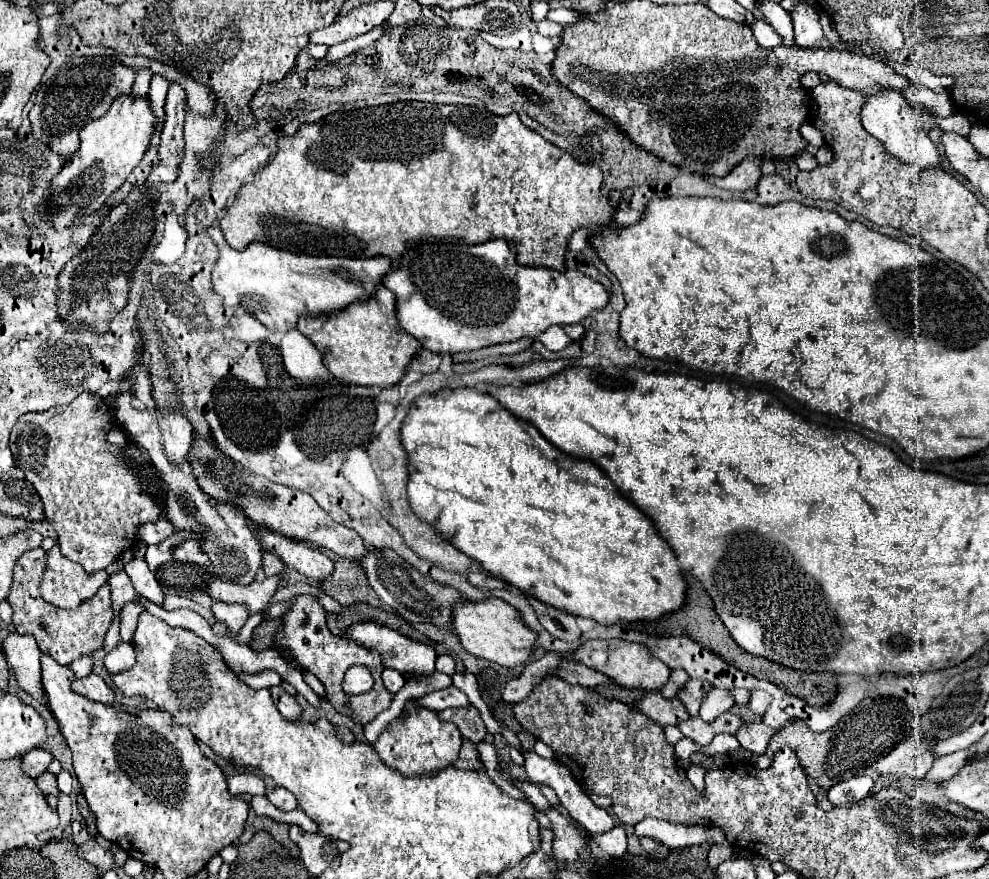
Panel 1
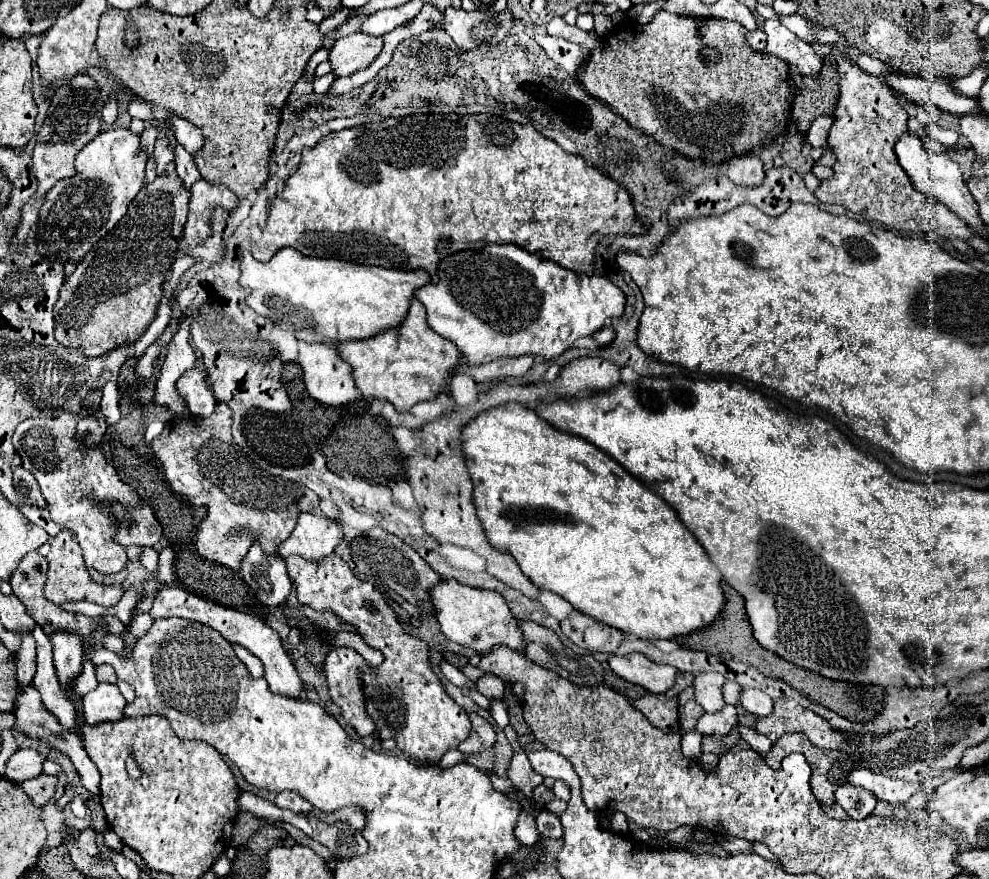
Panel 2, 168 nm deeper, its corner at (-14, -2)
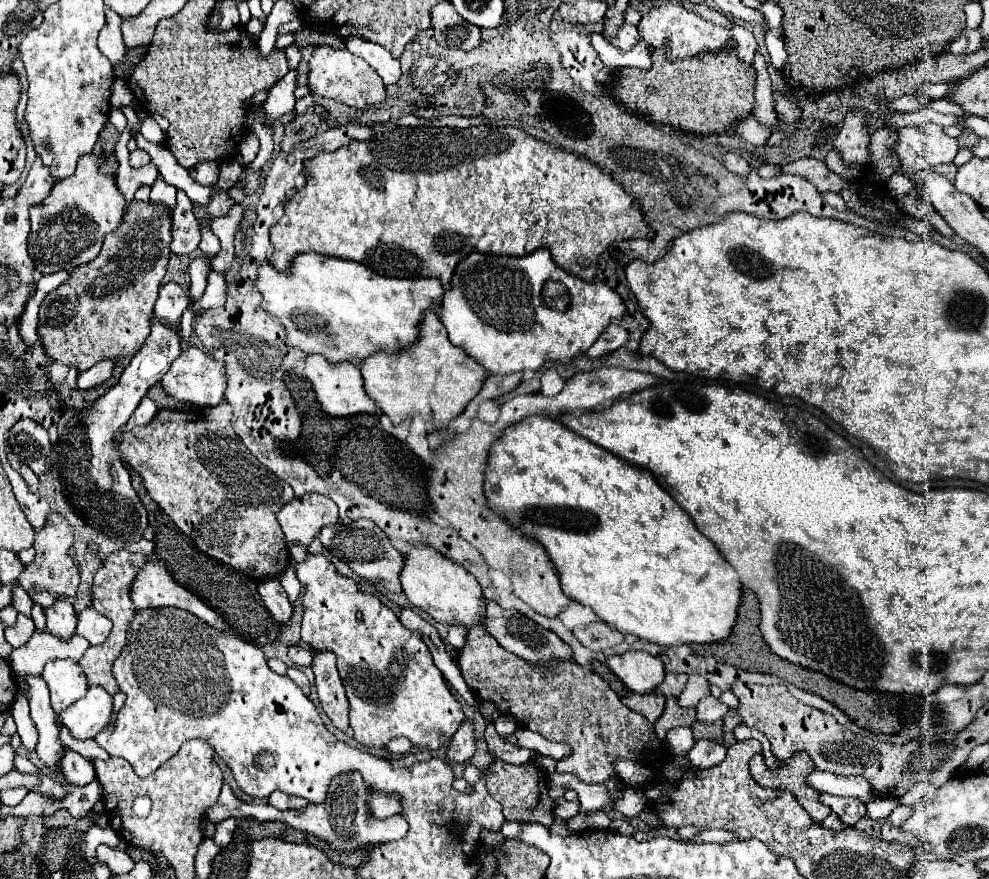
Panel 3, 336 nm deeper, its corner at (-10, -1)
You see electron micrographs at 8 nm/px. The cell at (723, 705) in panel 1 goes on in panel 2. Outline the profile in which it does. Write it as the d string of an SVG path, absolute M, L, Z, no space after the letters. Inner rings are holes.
M702 672L694 678L694 698L704 708L704 712L718 712L724 706L722 684L726 678L722 674Z

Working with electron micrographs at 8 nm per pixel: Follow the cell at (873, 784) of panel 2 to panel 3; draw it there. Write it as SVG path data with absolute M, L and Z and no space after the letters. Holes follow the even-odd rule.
M814 771L806 779L806 783L818 789L820 793L832 793L838 797L854 797L854 799L862 799L862 803L870 803L880 797L880 795L874 795L874 789L870 789L866 779L854 777L854 775L842 777L828 771Z

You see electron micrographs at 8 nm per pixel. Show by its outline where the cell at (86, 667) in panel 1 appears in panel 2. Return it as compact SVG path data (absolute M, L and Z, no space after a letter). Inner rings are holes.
M84 660L82 662L82 672L76 676L76 680L73 682L71 691L76 694L76 696L86 696L90 690L94 690L98 686L98 680L94 676L94 666Z

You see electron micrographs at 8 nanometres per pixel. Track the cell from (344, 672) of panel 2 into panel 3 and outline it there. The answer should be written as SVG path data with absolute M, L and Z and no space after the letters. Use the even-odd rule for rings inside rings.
M332 651L318 653L312 663L312 669L316 675L316 689L322 709L340 731L348 731L348 699L336 669L336 655Z

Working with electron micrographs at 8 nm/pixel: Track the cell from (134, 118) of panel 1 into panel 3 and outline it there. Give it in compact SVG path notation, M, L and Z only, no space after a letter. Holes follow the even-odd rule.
M104 151L82 155L74 175L60 179L50 195L30 209L32 231L28 235L28 253L40 273L50 275L90 263L100 253L104 235L120 225L126 209L124 195L116 183L116 175L100 171L108 157L110 153Z

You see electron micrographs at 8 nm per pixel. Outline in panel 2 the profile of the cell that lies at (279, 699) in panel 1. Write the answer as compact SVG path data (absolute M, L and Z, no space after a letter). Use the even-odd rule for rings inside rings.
M164 586L158 590L156 594L156 600L154 600L154 606L150 610L150 616L152 618L168 618L168 616L180 616L180 618L190 618L190 620L196 620L196 622L202 622L214 630L218 630L230 644L240 644L244 646L246 650L250 650L254 656L258 656L262 662L264 662L264 678L268 680L270 684L270 690L272 692L278 692L278 694L284 694L284 696L292 696L292 698L298 698L300 696L300 690L302 690L302 682L296 674L296 668L290 660L290 656L286 654L284 646L282 646L282 640L280 636L268 626L264 624L258 616L254 614L246 614L246 612L240 612L240 610L234 610L234 608L224 608L224 606L218 606L198 594L192 594L180 586Z

